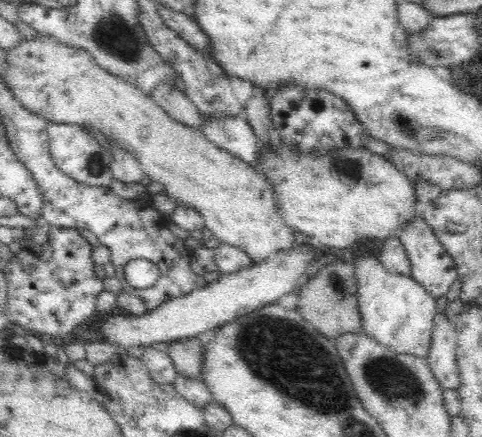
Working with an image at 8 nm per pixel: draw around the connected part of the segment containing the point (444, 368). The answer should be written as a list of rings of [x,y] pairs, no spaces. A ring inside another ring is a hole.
[[[438,312],[432,327],[432,340],[425,361],[444,390],[456,390],[460,376],[456,366],[457,338],[446,312]]]

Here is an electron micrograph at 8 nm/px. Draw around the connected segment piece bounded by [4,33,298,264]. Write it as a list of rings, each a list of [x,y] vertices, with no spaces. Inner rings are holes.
[[[47,33],[39,34],[32,40],[22,38],[17,48],[6,52],[4,59],[4,82],[14,99],[24,108],[48,119],[48,122],[97,128],[109,141],[132,153],[144,174],[151,181],[160,183],[165,194],[176,198],[178,204],[197,210],[203,216],[206,228],[221,244],[244,250],[253,264],[298,246],[293,236],[294,229],[286,225],[280,216],[274,187],[264,173],[210,142],[202,128],[192,128],[170,118],[151,96],[144,95],[137,86],[100,68],[88,51],[60,44],[56,36]]]

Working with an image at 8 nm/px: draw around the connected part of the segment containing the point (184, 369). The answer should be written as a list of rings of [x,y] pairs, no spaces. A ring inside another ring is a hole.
[[[198,337],[175,341],[168,346],[166,352],[170,355],[176,367],[177,375],[194,380],[203,380],[204,338]]]

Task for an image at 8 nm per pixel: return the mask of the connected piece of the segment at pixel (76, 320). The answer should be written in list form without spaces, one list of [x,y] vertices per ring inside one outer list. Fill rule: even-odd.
[[[43,217],[36,222],[38,226],[33,229],[22,228],[22,250],[13,254],[3,270],[7,281],[7,317],[25,334],[48,334],[62,343],[71,339],[74,328],[97,318],[95,302],[105,287],[94,272],[93,247],[76,228],[52,226]]]

